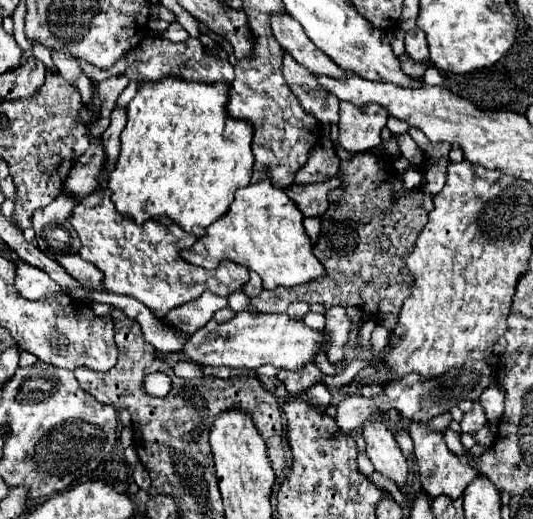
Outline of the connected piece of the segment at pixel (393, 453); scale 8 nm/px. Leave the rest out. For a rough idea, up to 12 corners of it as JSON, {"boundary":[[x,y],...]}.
{"boundary":[[365,423],[375,471],[403,487],[409,469],[393,431]]}

